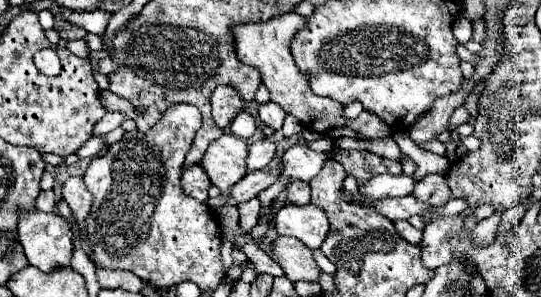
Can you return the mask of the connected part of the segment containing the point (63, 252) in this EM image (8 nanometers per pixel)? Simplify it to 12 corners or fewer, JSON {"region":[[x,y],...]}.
{"region":[[22,212],[18,240],[44,274],[72,266],[72,230],[56,212]]}

